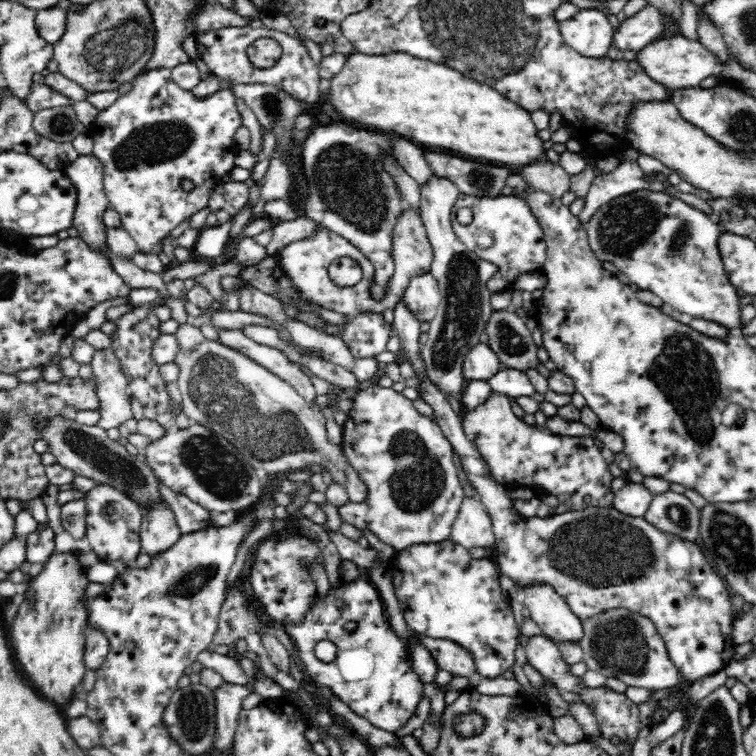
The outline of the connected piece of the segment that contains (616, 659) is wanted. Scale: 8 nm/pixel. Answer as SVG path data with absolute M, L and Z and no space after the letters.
M616 607L583 619L582 626L583 635L579 643L584 649L583 661L588 671L596 670L606 678L626 681L628 686L642 686L655 691L682 682L680 669L668 657L666 639L662 639L650 618L626 607Z

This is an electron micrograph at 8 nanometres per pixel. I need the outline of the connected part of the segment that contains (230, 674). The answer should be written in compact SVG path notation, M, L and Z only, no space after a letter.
M206 650L198 656L198 661L203 668L212 668L223 677L225 682L230 684L238 684L249 688L254 678L244 671L244 667L240 665L239 660L230 657L229 655L218 654L214 650Z

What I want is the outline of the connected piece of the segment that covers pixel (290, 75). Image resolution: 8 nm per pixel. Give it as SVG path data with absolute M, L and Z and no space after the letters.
M262 25L218 28L194 33L194 36L196 55L203 58L210 72L222 80L235 80L236 84L274 84L305 104L317 102L321 93L318 64L299 38L278 30L268 30Z

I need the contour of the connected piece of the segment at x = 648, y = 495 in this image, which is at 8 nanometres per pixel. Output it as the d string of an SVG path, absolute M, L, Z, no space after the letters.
M627 481L626 485L614 494L613 508L627 516L644 517L654 498L655 495L644 484Z

